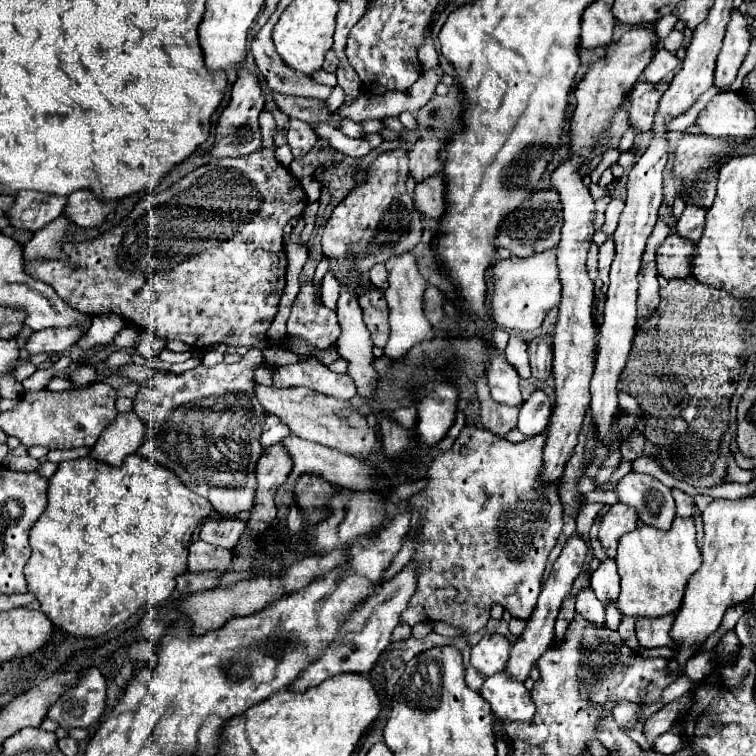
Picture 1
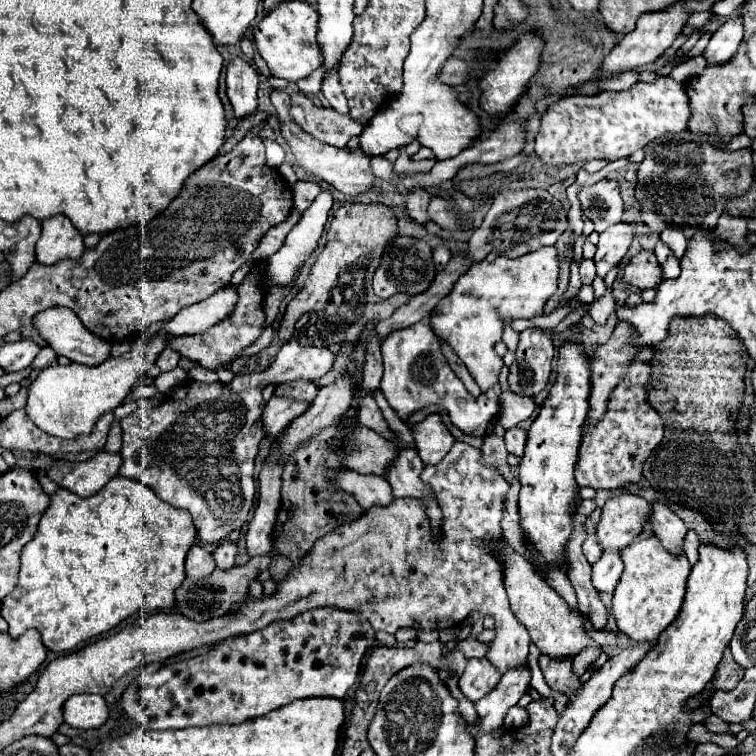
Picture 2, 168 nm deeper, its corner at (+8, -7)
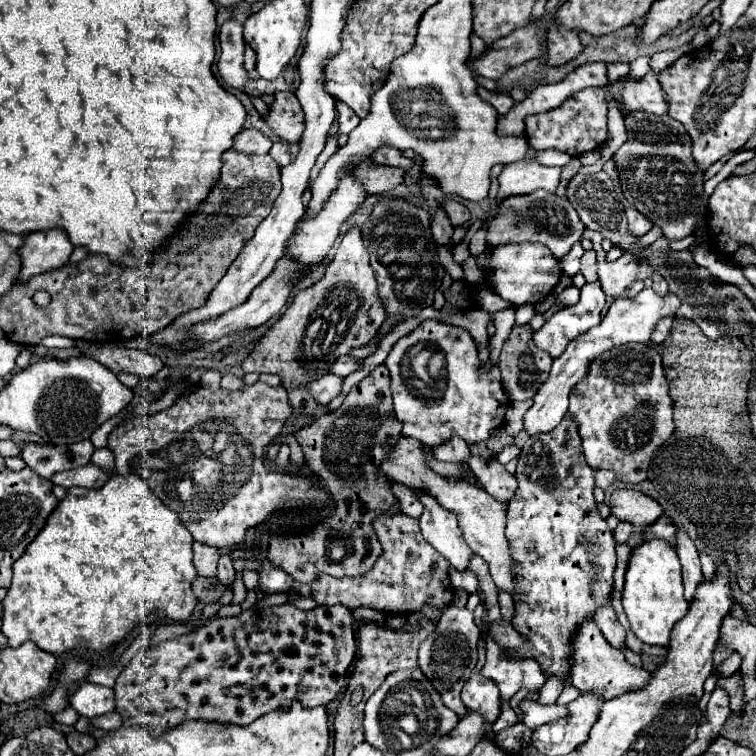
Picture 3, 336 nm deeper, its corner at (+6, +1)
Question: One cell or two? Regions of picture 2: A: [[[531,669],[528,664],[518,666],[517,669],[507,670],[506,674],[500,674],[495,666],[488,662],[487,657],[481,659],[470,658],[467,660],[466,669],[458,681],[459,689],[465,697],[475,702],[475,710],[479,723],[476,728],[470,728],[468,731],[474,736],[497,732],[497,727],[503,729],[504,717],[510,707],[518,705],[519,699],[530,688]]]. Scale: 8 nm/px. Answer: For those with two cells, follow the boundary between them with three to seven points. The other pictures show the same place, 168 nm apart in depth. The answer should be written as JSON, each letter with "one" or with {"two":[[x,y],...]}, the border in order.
{"A":{"two":[[502,674],[494,687],[475,702]]}}

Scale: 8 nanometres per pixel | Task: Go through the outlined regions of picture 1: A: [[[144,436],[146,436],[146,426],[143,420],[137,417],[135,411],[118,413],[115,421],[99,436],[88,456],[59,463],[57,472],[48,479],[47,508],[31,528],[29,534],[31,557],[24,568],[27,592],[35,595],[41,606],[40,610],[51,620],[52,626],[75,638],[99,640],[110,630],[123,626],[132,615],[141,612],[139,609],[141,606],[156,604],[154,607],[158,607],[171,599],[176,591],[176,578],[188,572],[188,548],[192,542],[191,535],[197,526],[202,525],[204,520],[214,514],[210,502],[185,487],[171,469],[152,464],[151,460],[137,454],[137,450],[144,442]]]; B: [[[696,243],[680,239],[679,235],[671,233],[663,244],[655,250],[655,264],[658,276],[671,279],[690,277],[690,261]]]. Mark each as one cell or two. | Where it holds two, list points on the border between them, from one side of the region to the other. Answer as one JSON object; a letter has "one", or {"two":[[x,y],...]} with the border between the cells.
{"A":{"two":[[136,453],[129,454],[119,466],[109,465],[88,455]]},"B":"one"}

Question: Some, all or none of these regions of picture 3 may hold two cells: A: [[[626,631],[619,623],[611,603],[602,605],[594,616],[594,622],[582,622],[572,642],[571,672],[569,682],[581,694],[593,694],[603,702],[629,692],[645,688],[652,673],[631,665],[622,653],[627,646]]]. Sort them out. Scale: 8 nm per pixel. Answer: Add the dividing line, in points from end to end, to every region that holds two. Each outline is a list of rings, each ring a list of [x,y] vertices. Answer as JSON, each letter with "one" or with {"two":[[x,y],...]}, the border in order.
{"A":{"two":[[594,622],[603,637],[621,651]]}}

